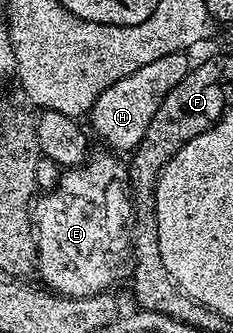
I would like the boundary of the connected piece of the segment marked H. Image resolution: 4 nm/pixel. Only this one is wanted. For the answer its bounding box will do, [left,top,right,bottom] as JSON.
[88,52,190,154]

